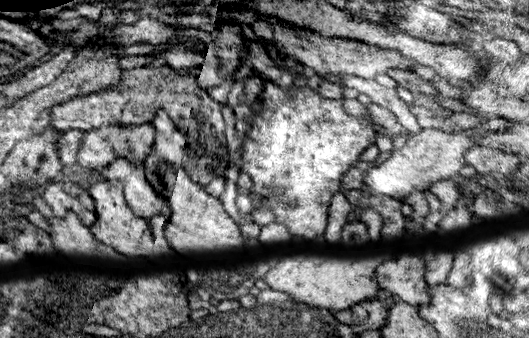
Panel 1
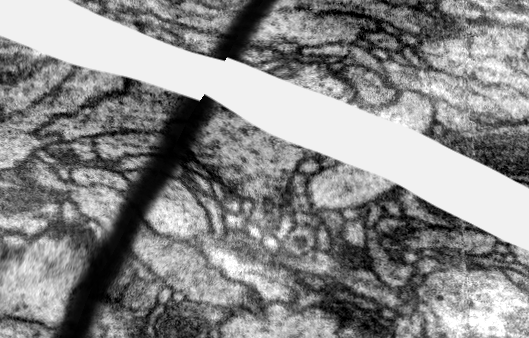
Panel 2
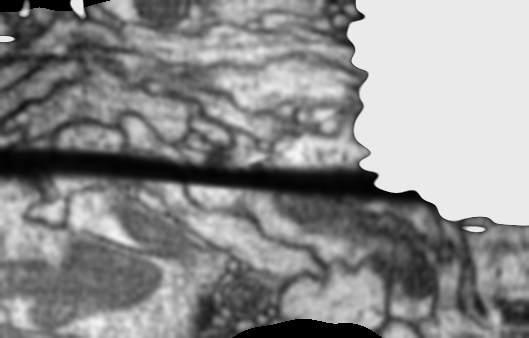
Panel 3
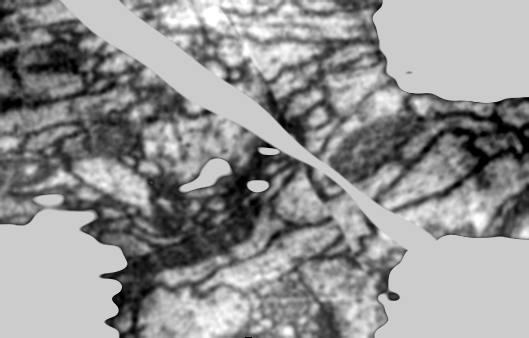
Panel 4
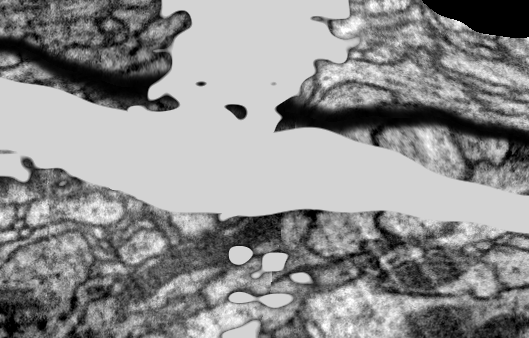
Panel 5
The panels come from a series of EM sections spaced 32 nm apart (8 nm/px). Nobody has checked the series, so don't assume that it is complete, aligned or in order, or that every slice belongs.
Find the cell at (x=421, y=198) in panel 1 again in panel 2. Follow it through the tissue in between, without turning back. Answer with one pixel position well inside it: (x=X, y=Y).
(x=353, y=233)

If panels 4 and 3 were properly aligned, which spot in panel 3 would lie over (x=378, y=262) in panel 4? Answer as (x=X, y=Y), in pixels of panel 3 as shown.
(x=177, y=209)

